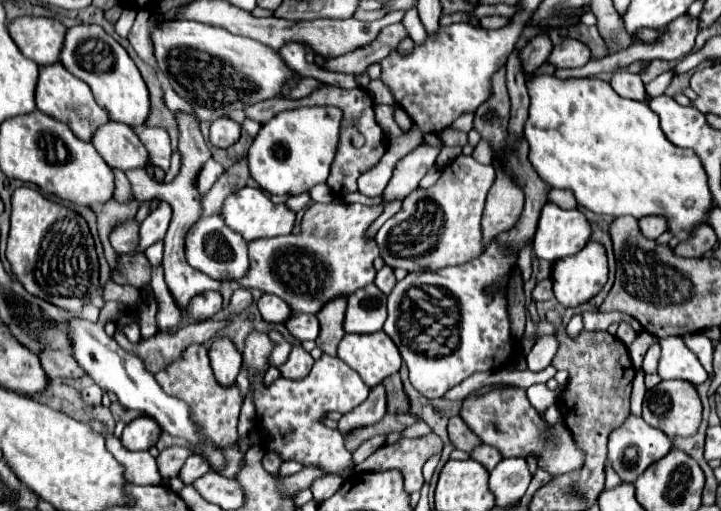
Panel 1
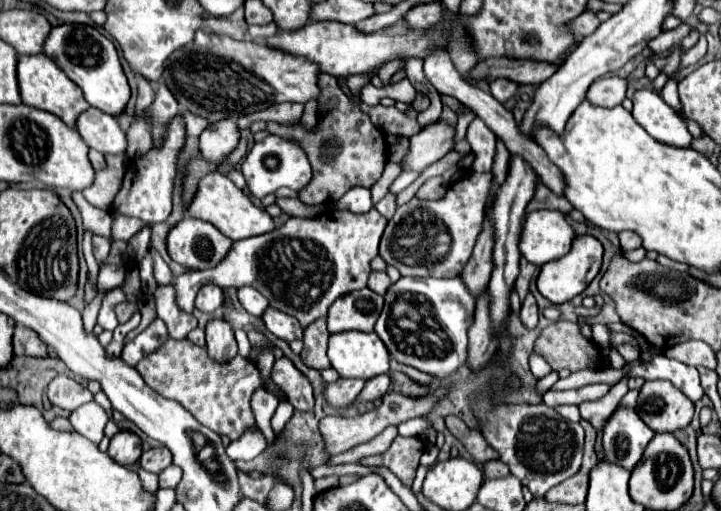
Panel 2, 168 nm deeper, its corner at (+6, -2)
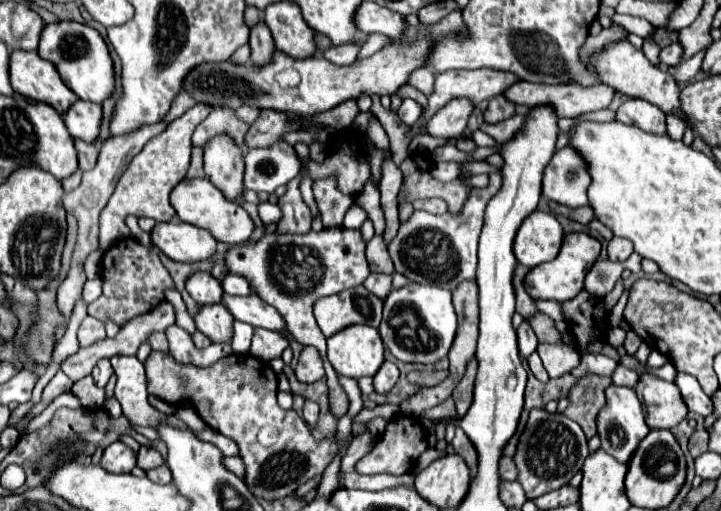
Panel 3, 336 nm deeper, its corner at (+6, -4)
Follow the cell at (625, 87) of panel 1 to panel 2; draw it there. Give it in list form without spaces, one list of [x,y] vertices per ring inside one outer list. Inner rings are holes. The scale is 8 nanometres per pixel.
[[[602,77],[596,79],[586,91],[586,101],[596,107],[616,107],[626,99],[626,79]]]

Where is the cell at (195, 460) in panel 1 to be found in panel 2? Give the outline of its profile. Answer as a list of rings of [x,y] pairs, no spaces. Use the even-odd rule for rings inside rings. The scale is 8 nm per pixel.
[[[168,465],[162,473],[158,473],[158,485],[160,487],[172,487],[174,489],[178,479],[180,479],[180,467],[176,467],[176,465]]]

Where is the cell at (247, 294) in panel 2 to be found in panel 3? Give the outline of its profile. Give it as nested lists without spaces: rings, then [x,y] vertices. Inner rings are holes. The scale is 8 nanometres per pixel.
[[[228,273],[228,275],[224,277],[222,287],[224,287],[224,291],[226,291],[228,295],[236,295],[236,297],[246,297],[246,295],[252,293],[250,283],[248,283],[244,277],[232,275],[232,273]]]

